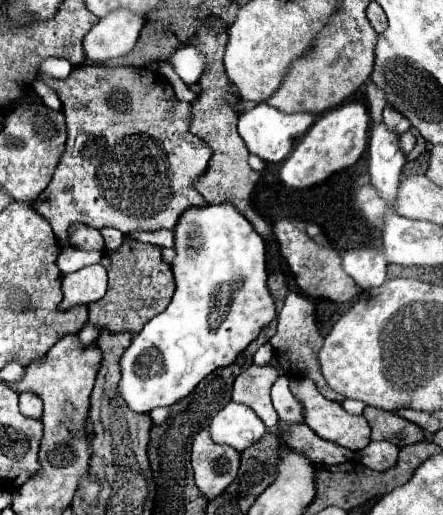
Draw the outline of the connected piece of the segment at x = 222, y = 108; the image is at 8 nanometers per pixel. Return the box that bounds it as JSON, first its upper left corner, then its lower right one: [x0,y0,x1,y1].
[189,17,275,239]

